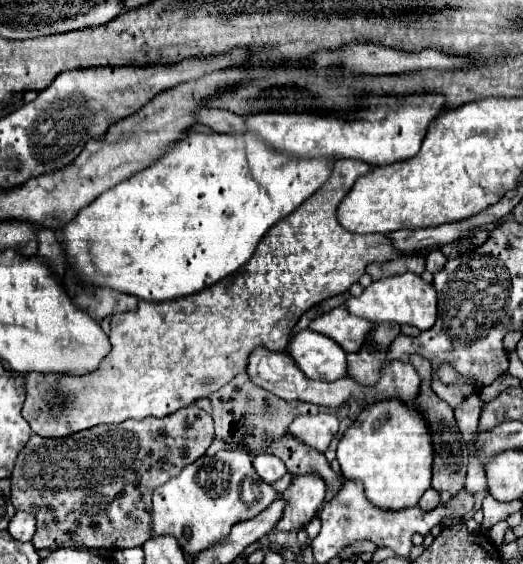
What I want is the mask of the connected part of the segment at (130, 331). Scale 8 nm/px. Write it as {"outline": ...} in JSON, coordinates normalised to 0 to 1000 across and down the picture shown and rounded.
{"outline":[[[644,284],[629,319],[560,379],[541,387],[509,413],[482,457],[468,468],[468,477],[377,521],[319,535],[266,532],[266,546],[258,553],[216,557],[208,589],[216,621],[182,660],[163,667],[78,660],[52,663],[44,741],[55,748],[59,762],[75,773],[120,777],[189,752],[273,745],[281,738],[315,741],[350,720],[369,716],[373,709],[400,706],[446,667],[465,660],[472,649],[476,621],[499,613],[514,622],[541,624],[549,617],[553,592],[579,553],[633,525],[660,521],[671,504],[698,486],[698,472],[706,465],[736,465],[767,454],[767,447],[748,436],[736,415],[671,415],[644,394],[641,376],[656,355],[656,326],[663,344],[679,319],[706,301],[709,294],[686,284]]]}

